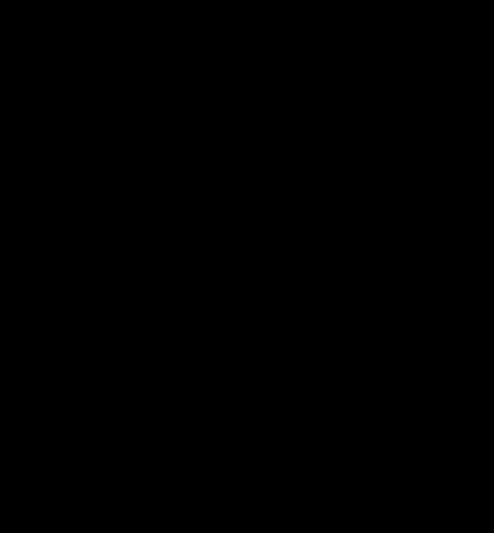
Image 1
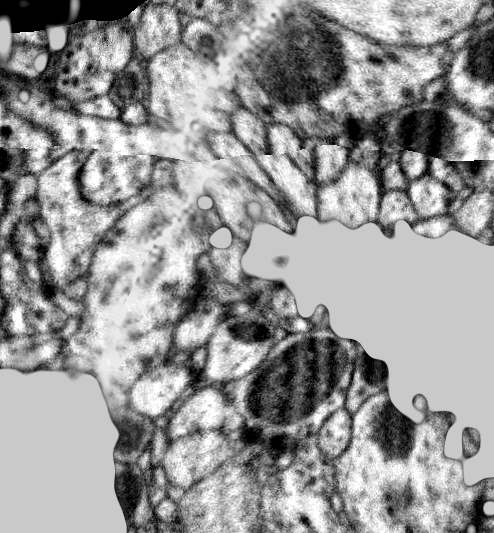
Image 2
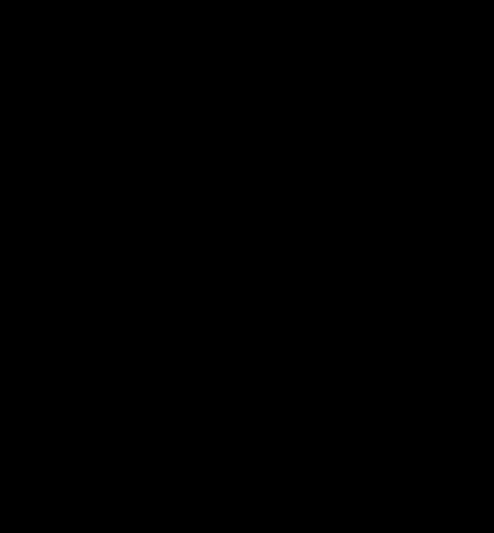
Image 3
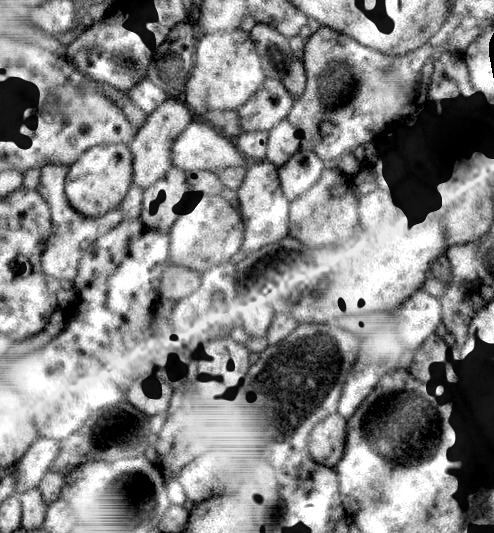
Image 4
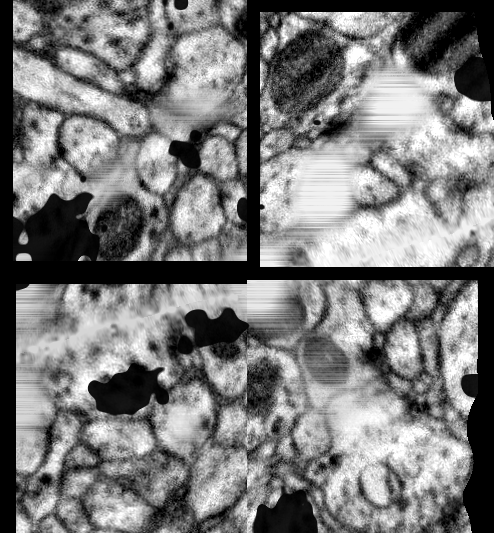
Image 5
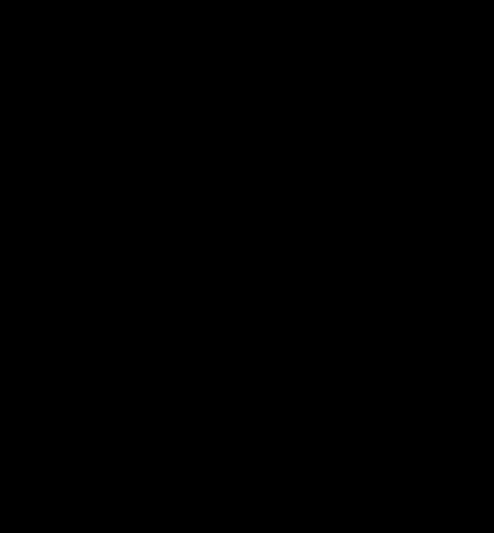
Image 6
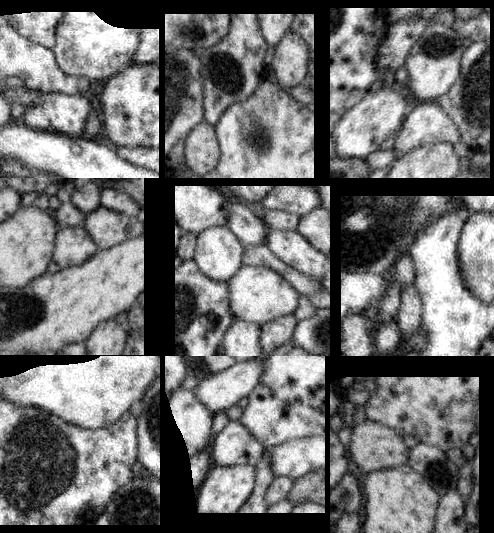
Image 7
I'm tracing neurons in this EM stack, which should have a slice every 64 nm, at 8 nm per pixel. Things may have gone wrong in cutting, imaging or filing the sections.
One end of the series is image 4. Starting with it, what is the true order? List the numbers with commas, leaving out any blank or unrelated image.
4, 2, 7, 5

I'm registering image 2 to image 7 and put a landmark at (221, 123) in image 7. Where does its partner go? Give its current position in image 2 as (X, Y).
(361, 412)

